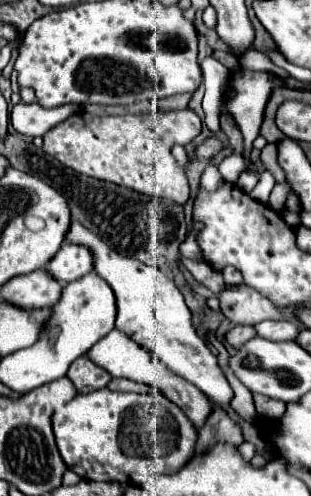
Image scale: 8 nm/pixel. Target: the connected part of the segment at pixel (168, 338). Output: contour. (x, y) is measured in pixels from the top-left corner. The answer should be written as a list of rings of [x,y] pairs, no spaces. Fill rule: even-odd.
[[[72,221],[68,227],[66,243],[88,245],[88,249],[92,249],[96,275],[100,275],[116,295],[116,329],[128,333],[128,337],[132,337],[138,345],[146,345],[146,349],[152,351],[172,373],[194,383],[216,403],[230,403],[232,387],[218,367],[216,355],[212,355],[204,345],[204,339],[196,335],[182,293],[158,267],[144,265],[132,257],[120,257],[94,233],[88,233],[88,229],[84,229],[84,225],[78,221]]]

